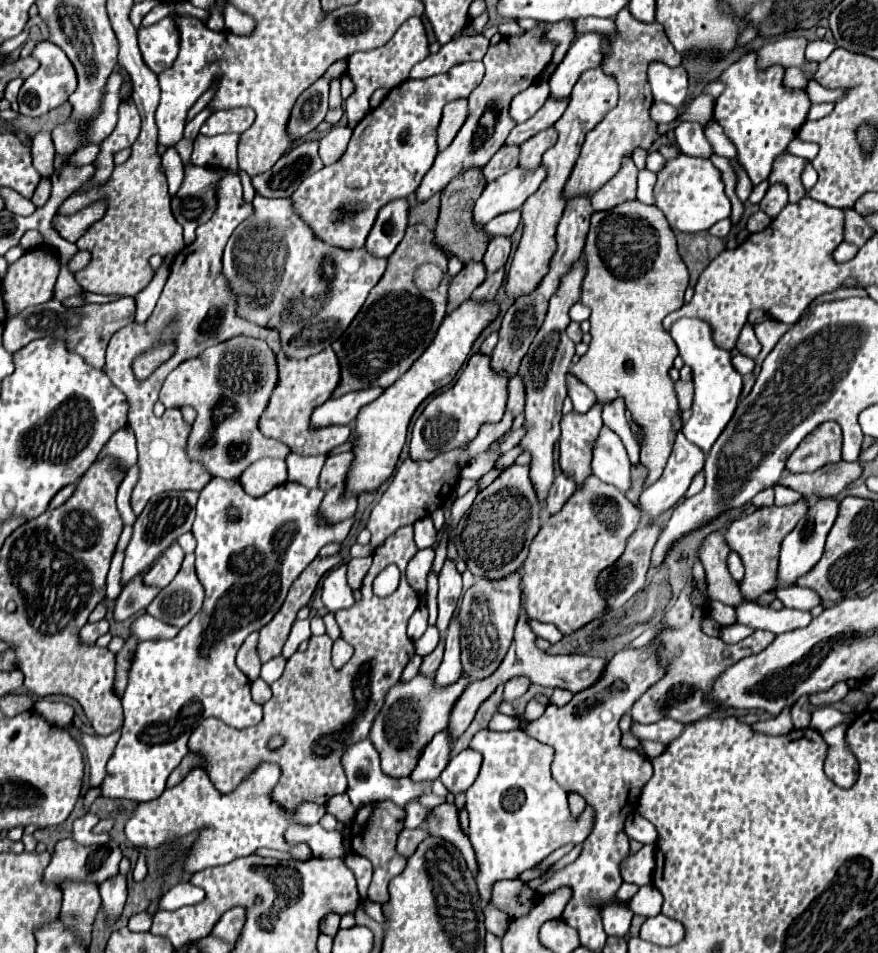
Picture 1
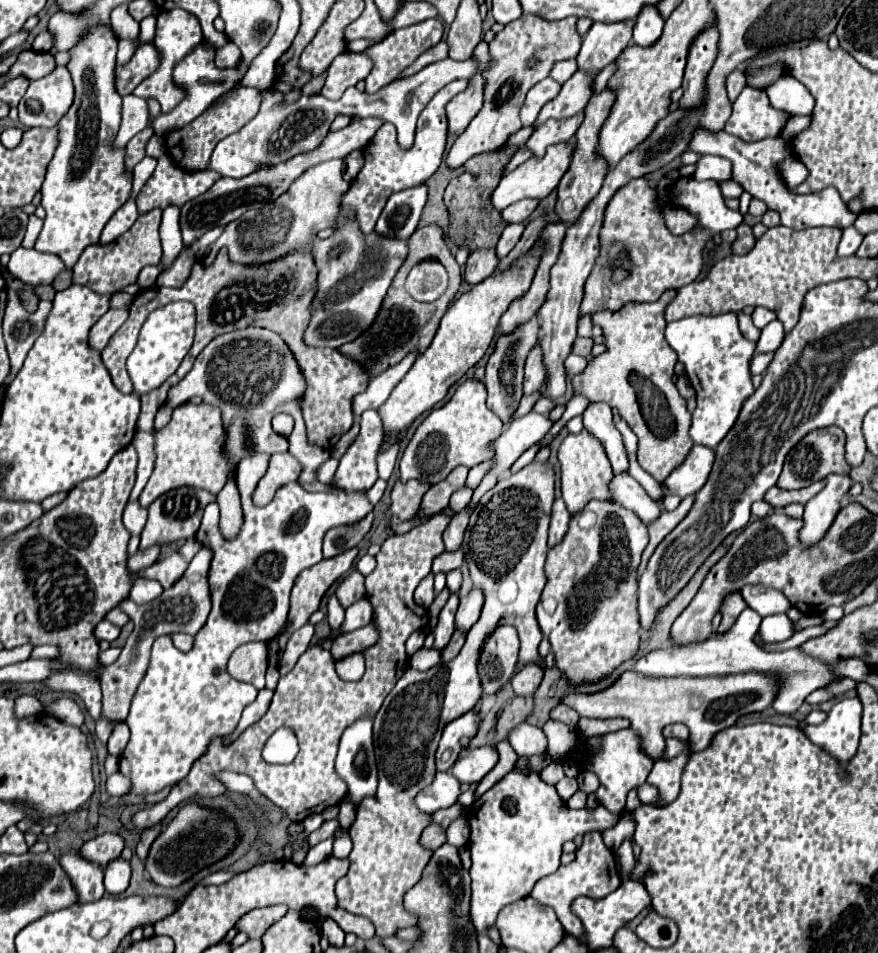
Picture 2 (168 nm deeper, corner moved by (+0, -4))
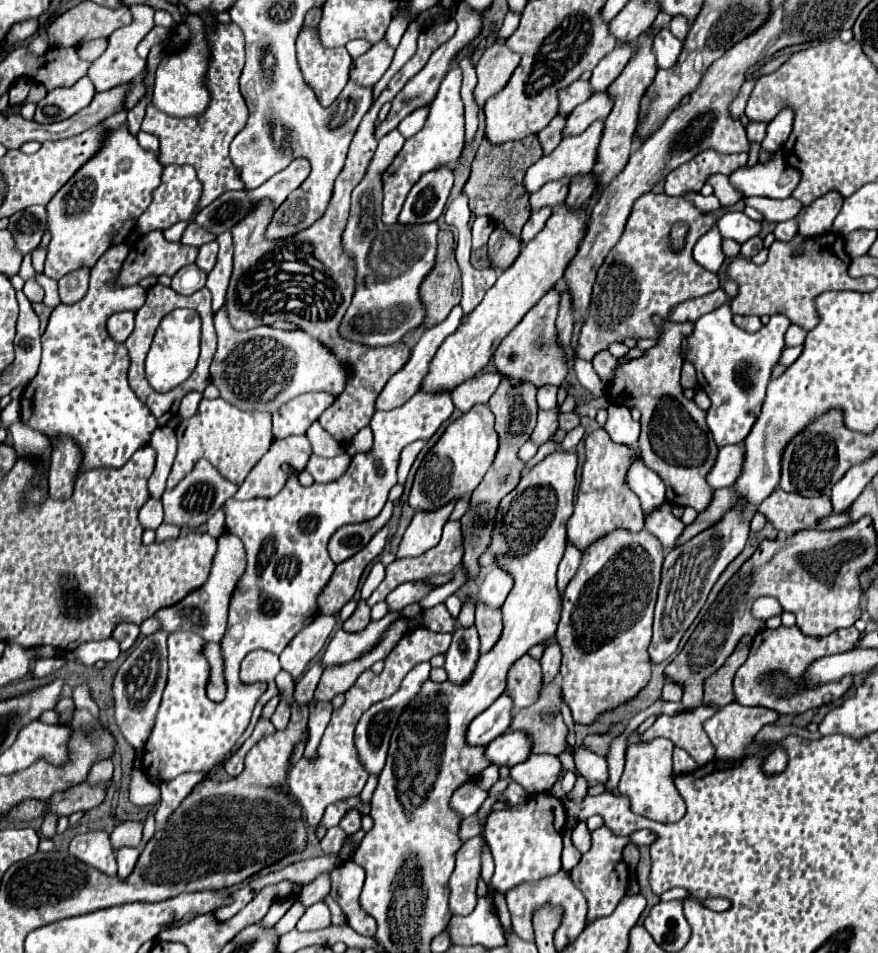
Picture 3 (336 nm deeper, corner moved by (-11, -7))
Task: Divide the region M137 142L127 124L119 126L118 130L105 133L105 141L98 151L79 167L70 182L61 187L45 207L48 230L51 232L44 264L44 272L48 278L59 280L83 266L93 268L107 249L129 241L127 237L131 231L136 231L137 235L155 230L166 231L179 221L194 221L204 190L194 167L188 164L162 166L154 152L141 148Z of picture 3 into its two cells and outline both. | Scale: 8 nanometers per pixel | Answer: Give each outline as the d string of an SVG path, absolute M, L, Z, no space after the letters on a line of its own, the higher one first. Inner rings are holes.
M127 124L118 130L105 133L105 141L90 159L79 167L70 182L59 189L53 199L45 207L48 216L48 230L51 241L44 264L44 272L48 278L59 280L71 271L83 266L93 268L95 263L105 254L107 249L127 242L129 233L135 233L136 224L142 213L151 204L152 194L161 183L163 166L154 152L141 148L138 140L129 131Z
M192 165L163 166L161 183L152 194L152 201L147 210L139 217L135 231L137 235L158 231L166 231L179 221L193 222L197 216L197 207L203 194L203 185L196 175Z

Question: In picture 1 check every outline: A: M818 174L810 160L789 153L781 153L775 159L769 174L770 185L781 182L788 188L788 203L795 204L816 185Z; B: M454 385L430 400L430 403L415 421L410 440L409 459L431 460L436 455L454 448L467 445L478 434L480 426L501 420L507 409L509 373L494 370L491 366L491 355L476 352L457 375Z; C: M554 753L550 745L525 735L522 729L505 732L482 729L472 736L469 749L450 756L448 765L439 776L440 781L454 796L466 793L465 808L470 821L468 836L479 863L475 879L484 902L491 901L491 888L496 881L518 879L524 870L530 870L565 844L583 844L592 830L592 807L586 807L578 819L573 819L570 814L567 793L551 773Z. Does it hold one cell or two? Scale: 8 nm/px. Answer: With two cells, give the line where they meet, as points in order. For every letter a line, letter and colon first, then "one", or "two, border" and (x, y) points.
A: two, border (810, 164), (802, 170), (800, 175), (801, 184), (806, 191)
B: one
C: two, border (469, 749), (471, 748), (477, 752), (482, 757), (482, 761), (479, 772), (465, 792)

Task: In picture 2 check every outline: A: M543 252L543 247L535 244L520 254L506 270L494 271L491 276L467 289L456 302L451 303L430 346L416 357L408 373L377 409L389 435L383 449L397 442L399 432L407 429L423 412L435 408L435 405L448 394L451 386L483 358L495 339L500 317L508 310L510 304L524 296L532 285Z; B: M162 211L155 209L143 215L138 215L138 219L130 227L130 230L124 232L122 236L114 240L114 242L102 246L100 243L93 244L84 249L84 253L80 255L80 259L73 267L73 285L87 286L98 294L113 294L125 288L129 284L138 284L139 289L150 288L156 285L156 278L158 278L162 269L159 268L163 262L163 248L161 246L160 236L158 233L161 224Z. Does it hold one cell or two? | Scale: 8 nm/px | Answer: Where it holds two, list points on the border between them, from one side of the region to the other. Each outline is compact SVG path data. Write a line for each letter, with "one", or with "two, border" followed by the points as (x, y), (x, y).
A: one
B: two, border (158, 266), (146, 265), (137, 274), (137, 282)

